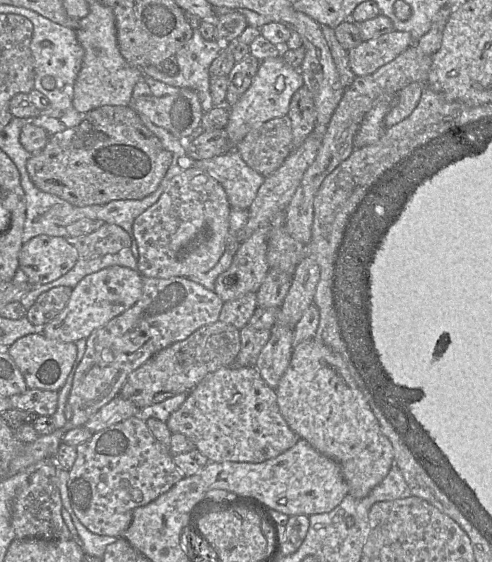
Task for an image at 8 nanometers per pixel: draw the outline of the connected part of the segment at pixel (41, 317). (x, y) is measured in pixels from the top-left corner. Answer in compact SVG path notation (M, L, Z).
M59 286L42 293L27 310L26 317L37 327L44 327L67 305L72 288Z

